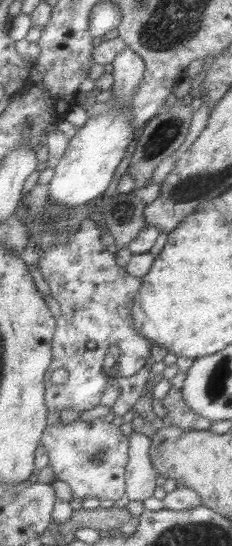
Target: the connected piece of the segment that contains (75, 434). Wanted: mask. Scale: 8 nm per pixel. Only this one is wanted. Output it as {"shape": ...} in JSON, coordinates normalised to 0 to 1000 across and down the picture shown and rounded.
{"shape":[[[418,766],[392,773],[254,775],[233,767],[207,780],[181,804],[181,815],[203,826],[211,850],[228,857],[246,879],[284,883],[315,914],[358,918],[366,910],[405,910],[435,918],[500,918],[547,908],[543,866],[560,842],[560,802],[522,791],[513,780],[483,773],[453,773],[448,766]]]}

